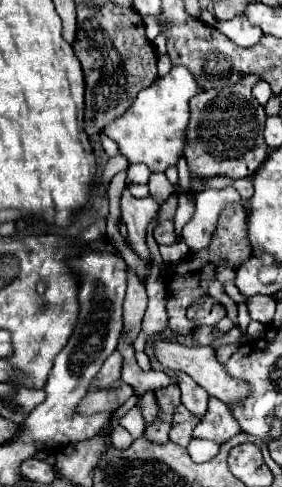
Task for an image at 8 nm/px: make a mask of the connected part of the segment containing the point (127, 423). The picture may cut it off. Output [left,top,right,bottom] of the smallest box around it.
[119,406,145,440]

